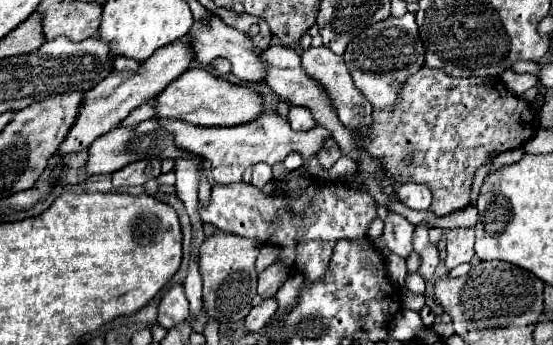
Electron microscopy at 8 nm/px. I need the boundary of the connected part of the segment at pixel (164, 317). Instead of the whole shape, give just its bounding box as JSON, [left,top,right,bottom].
[159,285,189,329]

